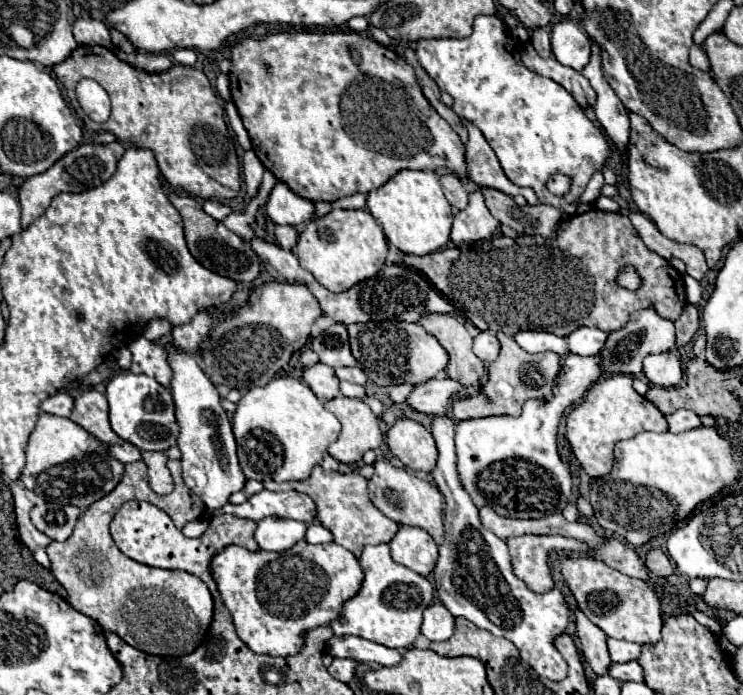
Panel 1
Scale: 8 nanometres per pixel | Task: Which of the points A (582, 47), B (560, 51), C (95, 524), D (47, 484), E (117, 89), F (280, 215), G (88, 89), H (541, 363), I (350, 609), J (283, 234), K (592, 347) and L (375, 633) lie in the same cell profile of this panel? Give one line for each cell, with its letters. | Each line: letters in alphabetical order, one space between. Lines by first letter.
A B
C
D
E
F
G
H
I L
J
K

